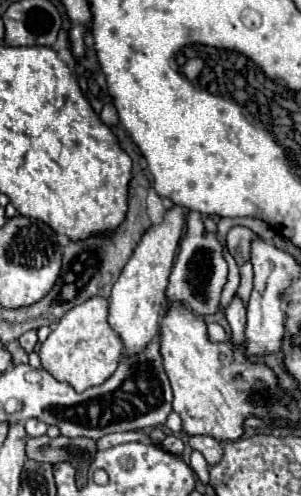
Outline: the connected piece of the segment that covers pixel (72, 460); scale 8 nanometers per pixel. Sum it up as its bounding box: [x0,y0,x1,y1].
[26,436,96,472]

